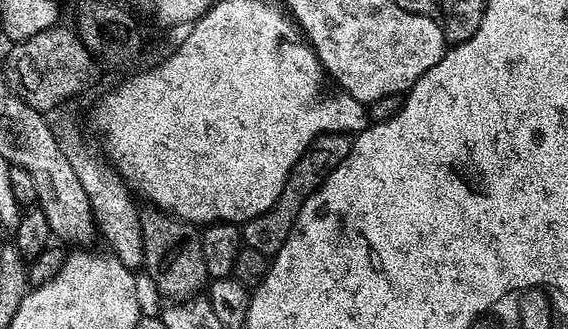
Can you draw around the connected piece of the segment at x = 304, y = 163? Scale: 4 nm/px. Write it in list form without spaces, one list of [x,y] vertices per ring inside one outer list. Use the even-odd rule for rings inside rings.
[[[349,134],[320,135],[292,168],[280,196],[276,196],[276,204],[272,204],[272,208],[268,208],[268,212],[264,212],[262,217],[249,218],[247,222],[241,223],[241,245],[260,252],[268,260],[273,259],[280,252],[280,248],[284,248],[304,204],[320,189],[324,180],[328,180],[331,172],[340,168],[340,164],[348,156],[351,141]]]

